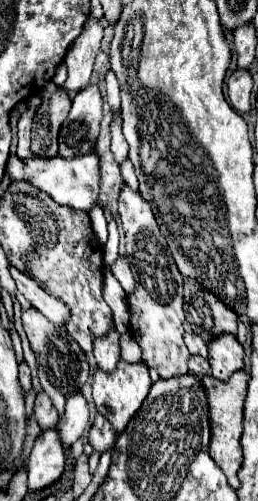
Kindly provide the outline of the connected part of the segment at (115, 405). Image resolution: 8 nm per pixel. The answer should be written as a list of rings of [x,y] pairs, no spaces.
[[[120,362],[116,366],[116,370],[110,374],[106,374],[102,370],[98,370],[94,374],[94,386],[92,386],[94,404],[96,404],[98,412],[112,422],[112,426],[118,434],[124,430],[124,426],[130,422],[130,418],[138,412],[138,408],[142,406],[148,392],[150,392],[150,376],[148,376],[148,368],[142,362],[138,362],[138,364]]]

